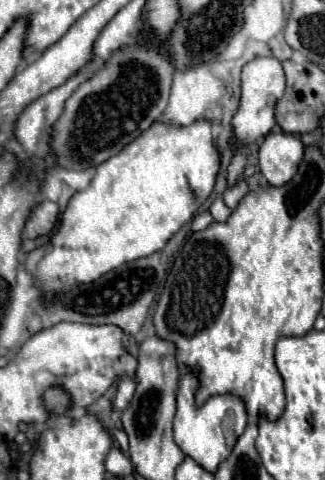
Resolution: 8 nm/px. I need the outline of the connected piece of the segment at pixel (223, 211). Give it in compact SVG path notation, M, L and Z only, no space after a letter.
M217 198L213 204L211 204L211 214L217 222L225 222L229 216L231 216L231 208L223 202L223 198Z

